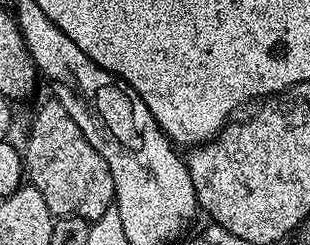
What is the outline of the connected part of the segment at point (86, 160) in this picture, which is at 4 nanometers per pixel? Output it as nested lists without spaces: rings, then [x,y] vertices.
[[[47,99],[31,121],[27,149],[25,145],[25,173],[30,184],[45,195],[45,203],[56,218],[80,217],[95,222],[114,206],[115,188],[109,163],[105,163],[97,147],[81,135],[81,127],[73,123],[69,111],[54,99]]]

